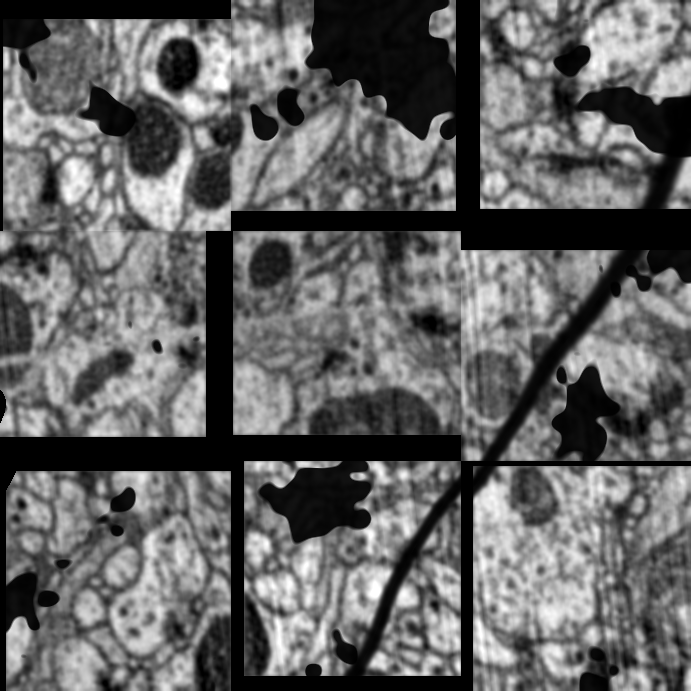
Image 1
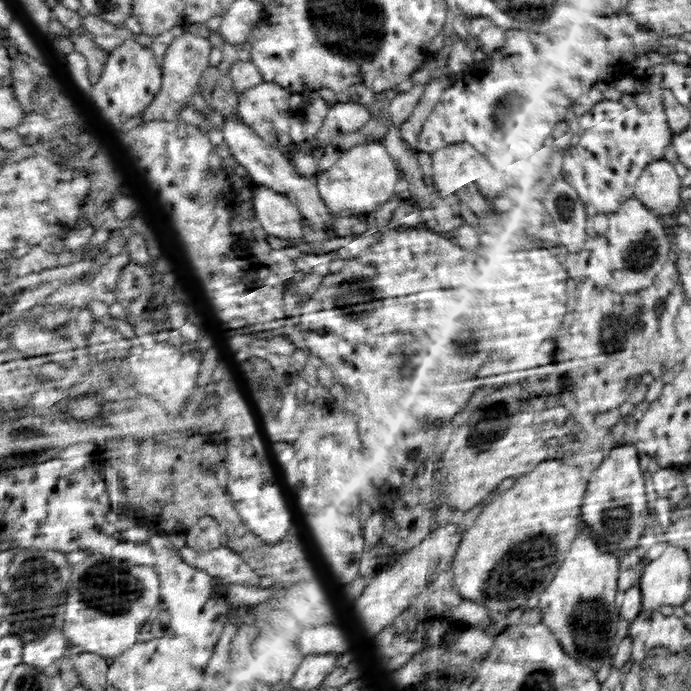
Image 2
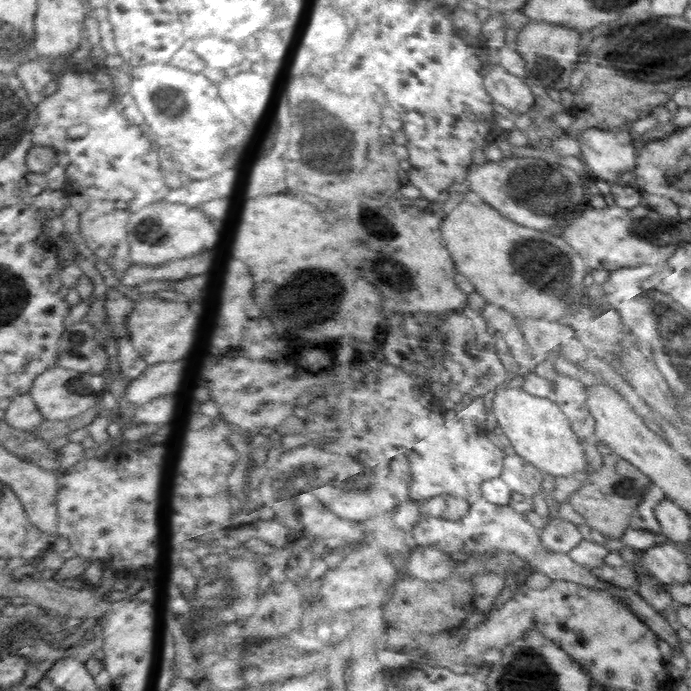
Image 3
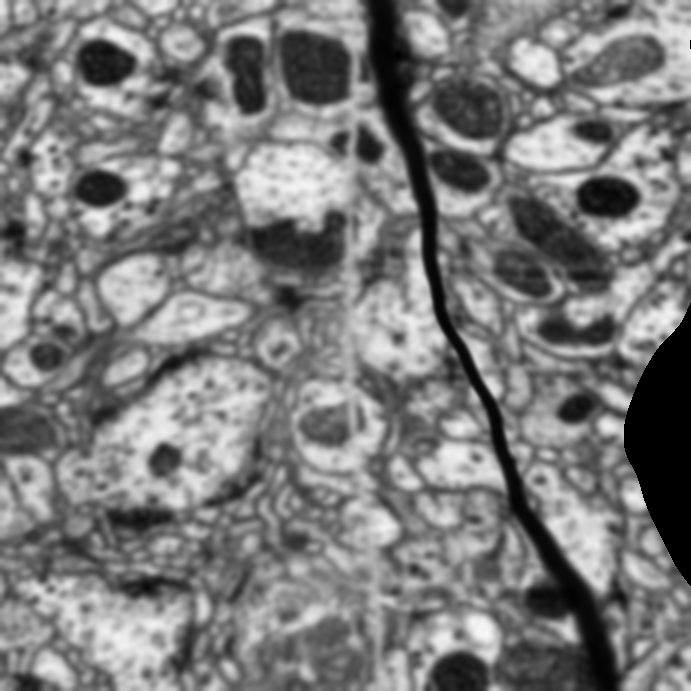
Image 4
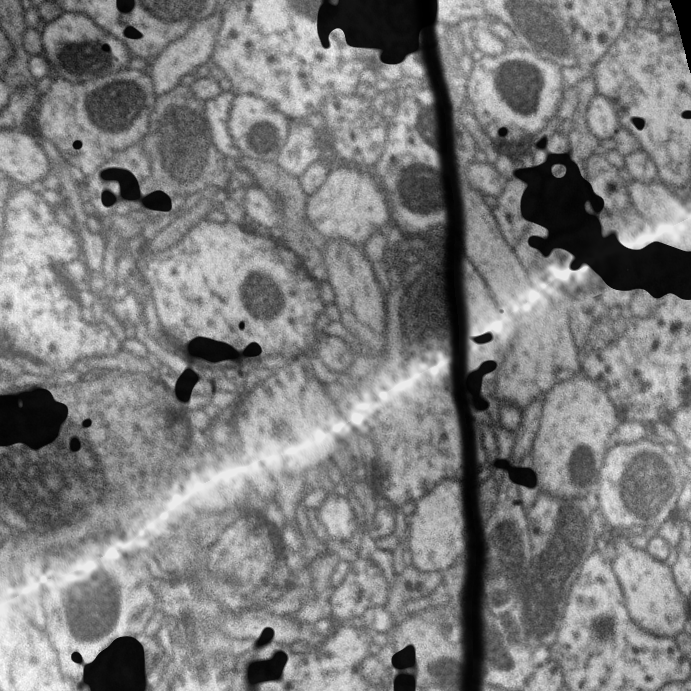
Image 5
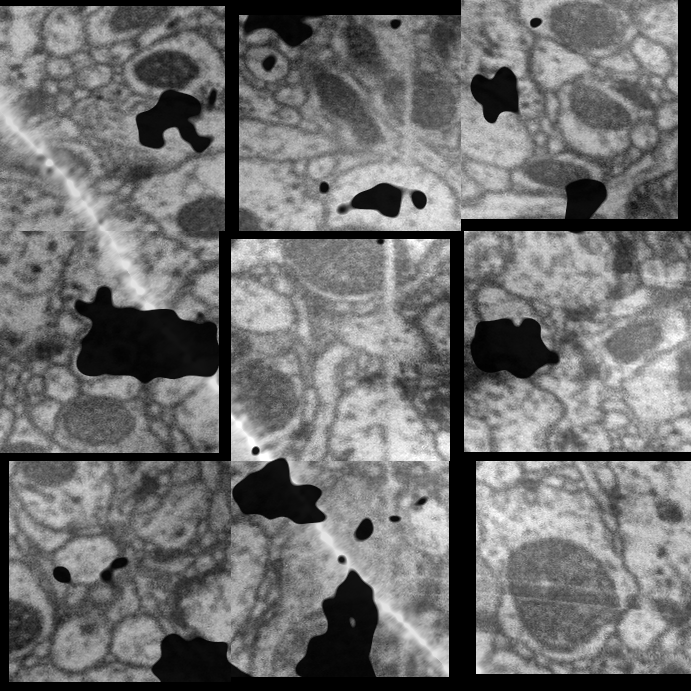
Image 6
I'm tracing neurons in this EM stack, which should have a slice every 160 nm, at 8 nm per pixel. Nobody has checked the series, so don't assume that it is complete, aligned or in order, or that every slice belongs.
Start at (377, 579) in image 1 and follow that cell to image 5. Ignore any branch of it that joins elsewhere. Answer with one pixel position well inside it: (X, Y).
(347, 207)

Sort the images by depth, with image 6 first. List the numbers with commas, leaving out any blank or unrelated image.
6, 5, 4, 3, 2, 1

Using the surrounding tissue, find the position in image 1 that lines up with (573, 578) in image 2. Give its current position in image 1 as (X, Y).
(168, 170)

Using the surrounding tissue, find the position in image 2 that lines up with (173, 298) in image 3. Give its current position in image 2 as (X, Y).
(390, 197)

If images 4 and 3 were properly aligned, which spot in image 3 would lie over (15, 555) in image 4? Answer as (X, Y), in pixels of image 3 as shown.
(23, 581)

